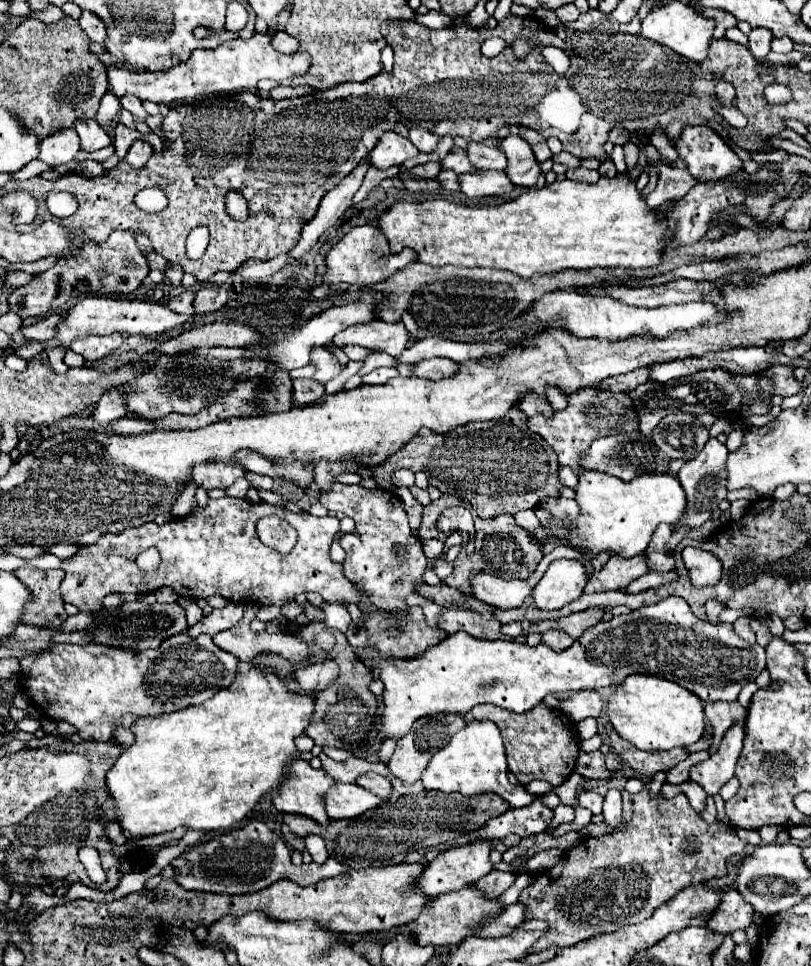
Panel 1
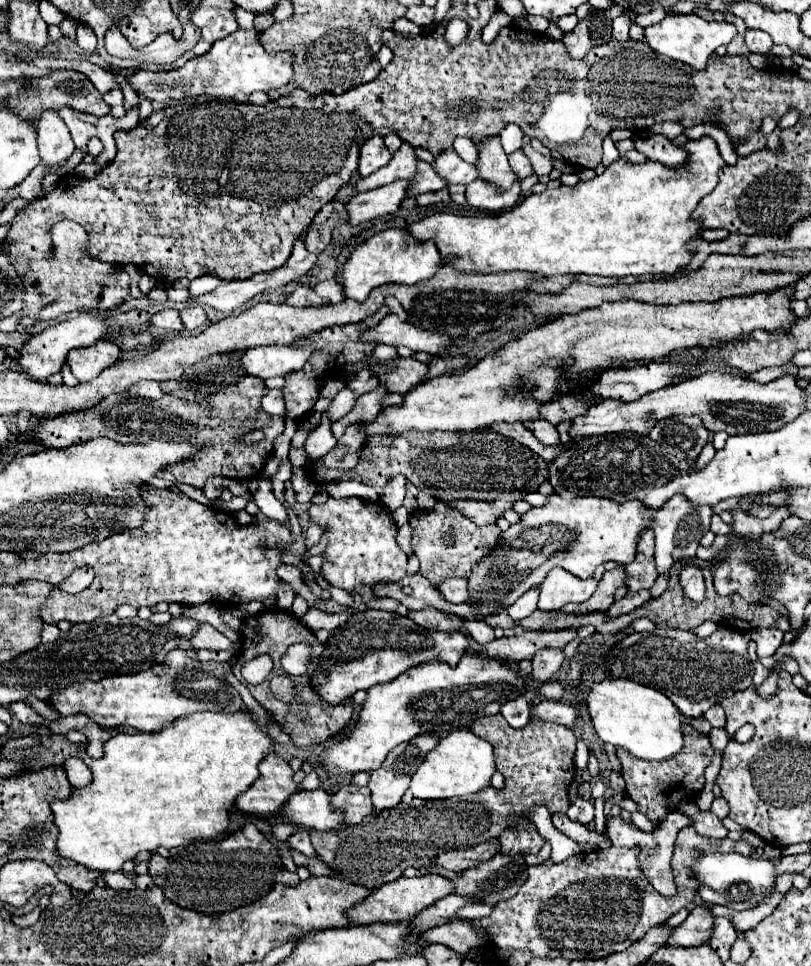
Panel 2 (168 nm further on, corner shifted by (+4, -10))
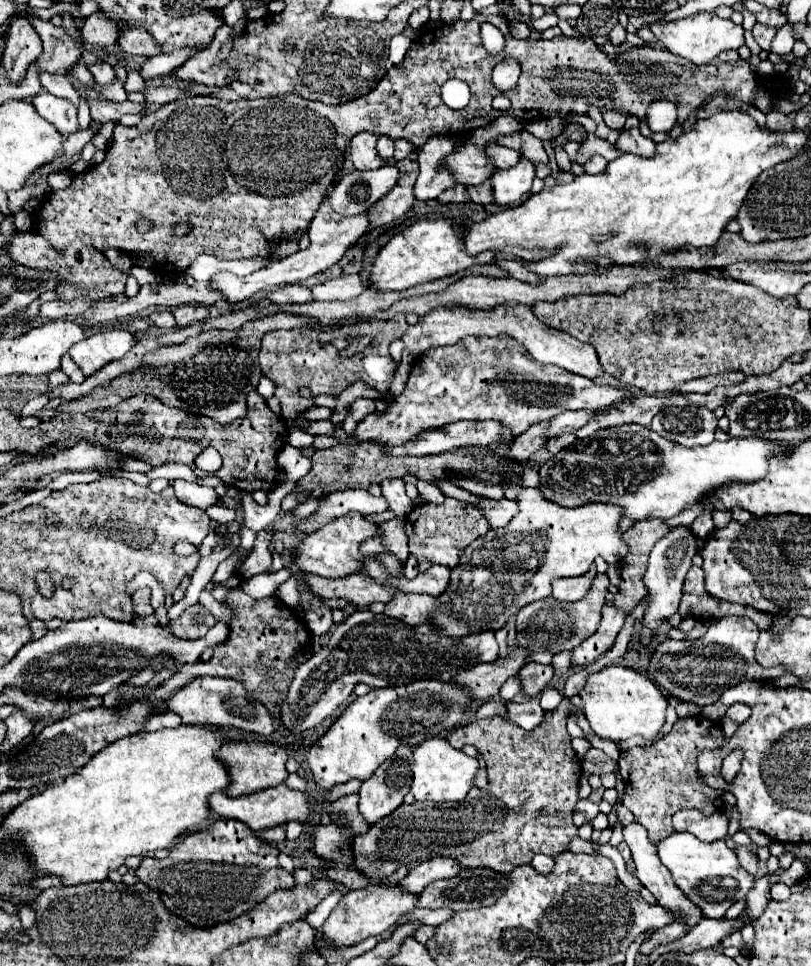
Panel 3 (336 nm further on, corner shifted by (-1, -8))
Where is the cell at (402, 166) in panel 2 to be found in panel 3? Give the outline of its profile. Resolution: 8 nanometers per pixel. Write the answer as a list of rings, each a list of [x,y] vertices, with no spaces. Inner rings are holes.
[[[382,166],[370,172],[350,172],[330,190],[330,206],[342,216],[366,212],[372,204],[384,198],[398,182],[396,166]]]

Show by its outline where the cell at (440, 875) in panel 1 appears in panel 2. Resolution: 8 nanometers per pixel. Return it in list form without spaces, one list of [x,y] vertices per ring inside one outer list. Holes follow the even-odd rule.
[[[419,874],[415,878],[401,876],[395,882],[389,882],[389,884],[383,884],[381,888],[375,888],[375,892],[365,902],[361,902],[353,910],[349,910],[349,918],[351,918],[353,926],[409,920],[415,914],[419,914],[423,908],[427,908],[429,904],[435,904],[443,896],[449,896],[453,892],[453,888],[455,888],[453,880],[449,880],[445,876],[439,876],[439,874]]]

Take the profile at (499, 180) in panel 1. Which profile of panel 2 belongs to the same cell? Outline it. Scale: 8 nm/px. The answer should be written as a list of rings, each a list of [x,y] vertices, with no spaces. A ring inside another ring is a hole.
[[[475,180],[473,184],[467,186],[465,198],[467,198],[467,204],[473,208],[495,212],[495,210],[513,208],[519,200],[519,194],[521,194],[519,182],[511,190],[503,190],[503,188],[489,184],[487,180]]]

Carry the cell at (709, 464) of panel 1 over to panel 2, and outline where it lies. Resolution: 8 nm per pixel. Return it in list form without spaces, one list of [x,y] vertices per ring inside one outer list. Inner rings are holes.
[[[673,496],[663,508],[653,512],[651,528],[655,532],[655,562],[659,574],[667,574],[671,564],[679,558],[693,558],[699,546],[699,540],[709,532],[713,508],[711,506],[693,506],[685,496]]]

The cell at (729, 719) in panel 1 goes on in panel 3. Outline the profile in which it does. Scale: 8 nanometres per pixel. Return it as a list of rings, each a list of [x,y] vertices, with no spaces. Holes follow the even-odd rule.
[[[738,702],[738,704],[734,704],[734,706],[730,706],[730,708],[728,708],[726,716],[730,716],[732,720],[736,720],[738,724],[742,724],[742,722],[746,722],[746,720],[750,718],[750,706],[746,706],[746,704]]]

